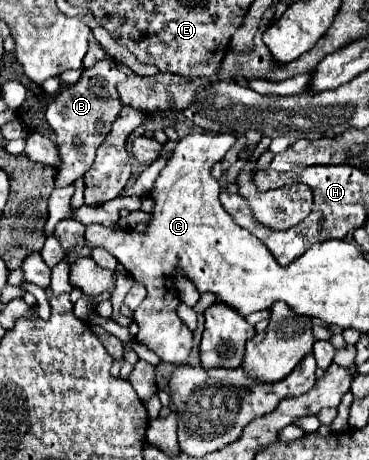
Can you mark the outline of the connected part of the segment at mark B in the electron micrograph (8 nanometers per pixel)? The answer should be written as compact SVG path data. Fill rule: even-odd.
M106 56L104 60L96 62L92 68L82 70L82 76L76 84L62 90L48 106L46 120L50 128L56 132L58 150L62 154L62 166L56 176L56 186L64 188L76 182L84 172L92 166L96 158L98 146L108 136L114 120L118 118L118 112L122 108L122 102L116 92L116 84L122 82L122 72L118 70L114 58Z

